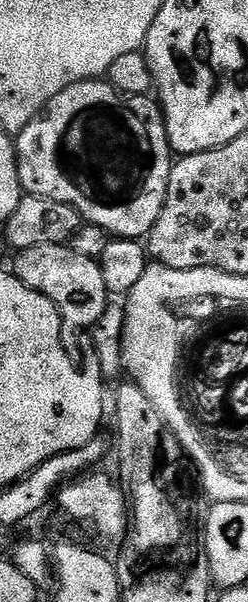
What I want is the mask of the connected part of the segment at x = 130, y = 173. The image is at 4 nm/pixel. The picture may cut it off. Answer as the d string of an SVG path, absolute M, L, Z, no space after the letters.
M85 79L63 89L63 93L55 96L16 136L22 192L71 205L86 224L103 229L111 237L144 240L155 221L159 221L175 162L160 106L156 102L145 102L149 101L122 95L108 81L96 79Z

